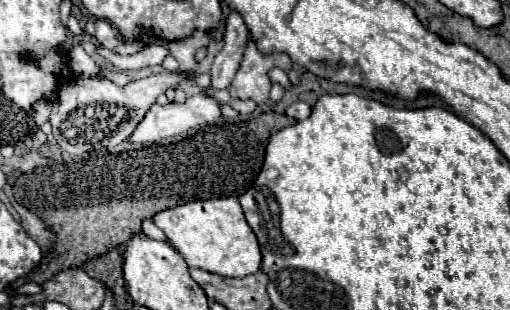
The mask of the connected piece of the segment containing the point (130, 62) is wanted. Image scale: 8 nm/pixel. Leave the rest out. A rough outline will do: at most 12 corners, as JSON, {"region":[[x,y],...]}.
{"region":[[150,43],[134,55],[98,53],[116,69],[130,71],[160,65],[168,55],[162,43]]}

